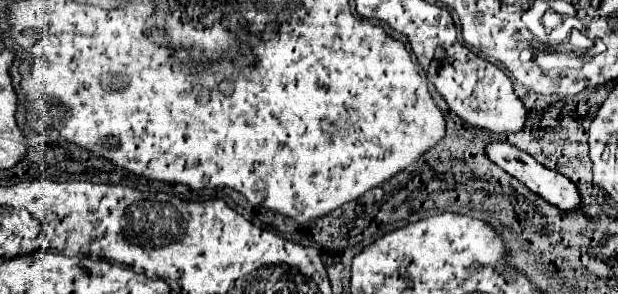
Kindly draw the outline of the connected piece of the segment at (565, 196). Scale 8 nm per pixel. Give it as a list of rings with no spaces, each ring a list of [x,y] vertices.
[[[491,143],[491,145],[487,145],[485,151],[487,151],[487,157],[493,159],[493,163],[497,163],[501,169],[505,169],[509,175],[513,175],[515,179],[519,179],[519,181],[521,181],[523,185],[527,185],[533,193],[537,193],[539,197],[543,197],[545,201],[549,201],[551,205],[555,205],[557,209],[561,209],[561,211],[565,211],[565,213],[569,213],[569,211],[579,211],[579,209],[581,209],[583,203],[581,203],[579,189],[577,189],[577,185],[575,185],[569,177],[565,177],[565,175],[561,175],[561,173],[557,173],[557,171],[553,171],[553,169],[541,165],[541,163],[535,161],[531,155],[519,151],[519,149],[513,147],[513,145],[507,145],[507,143]]]

